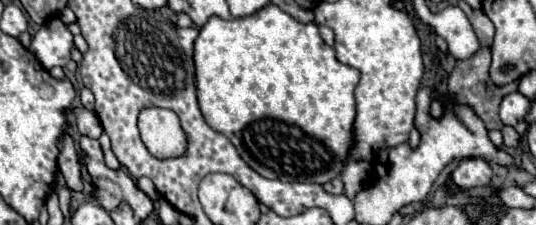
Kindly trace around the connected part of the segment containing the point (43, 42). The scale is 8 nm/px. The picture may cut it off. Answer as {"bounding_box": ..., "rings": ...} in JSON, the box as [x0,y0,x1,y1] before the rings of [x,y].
{"bounding_box":[29,18,73,70],"rings":[[[53,18],[37,30],[37,34],[31,38],[29,50],[37,56],[45,70],[51,70],[55,66],[67,66],[67,62],[71,60],[69,58],[71,46],[73,34],[59,18]]]}

